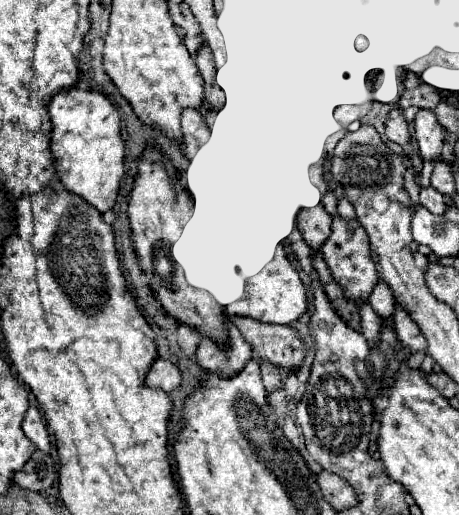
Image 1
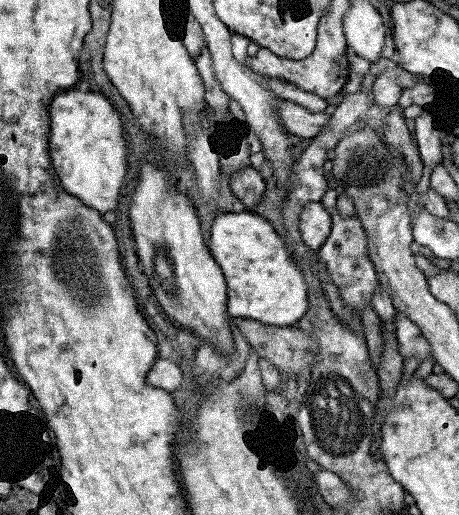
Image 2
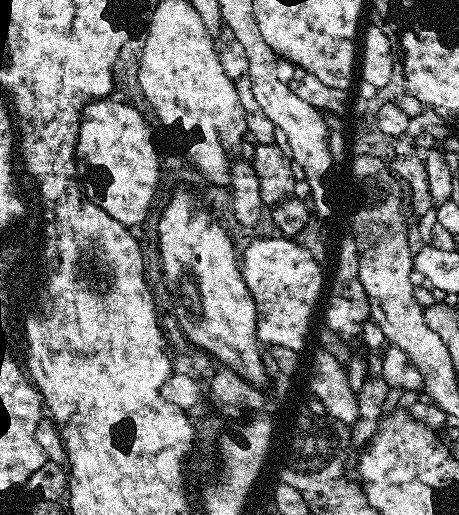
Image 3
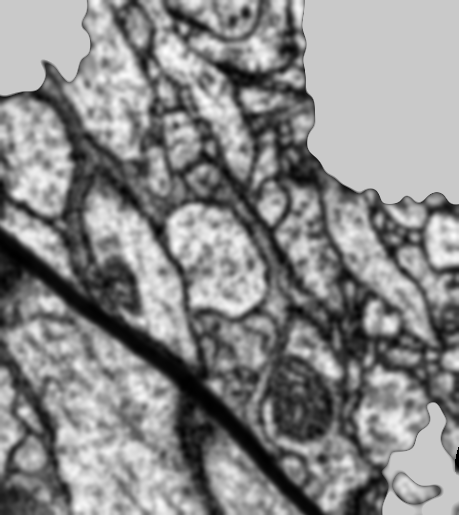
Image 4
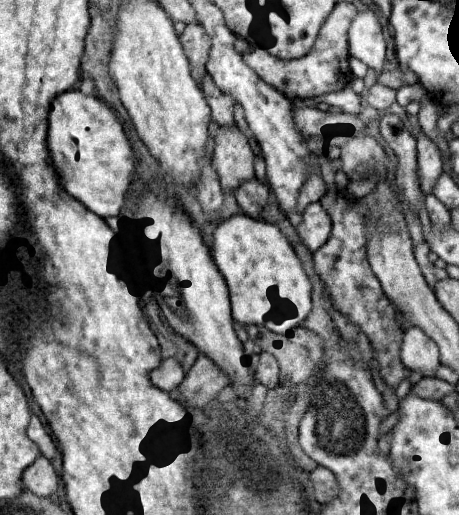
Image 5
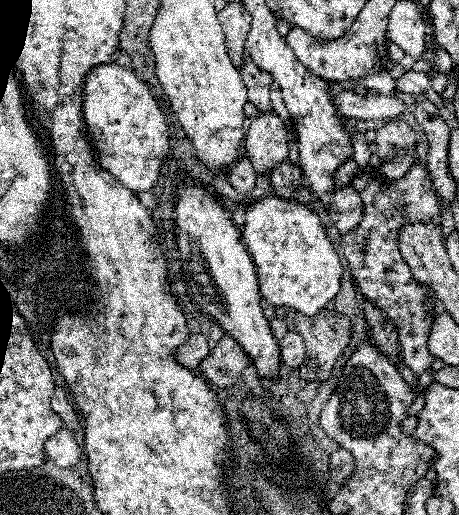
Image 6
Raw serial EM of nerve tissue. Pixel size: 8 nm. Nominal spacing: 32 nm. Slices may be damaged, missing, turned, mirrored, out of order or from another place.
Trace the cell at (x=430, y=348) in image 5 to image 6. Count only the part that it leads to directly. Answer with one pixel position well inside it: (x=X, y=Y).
(x=447, y=342)

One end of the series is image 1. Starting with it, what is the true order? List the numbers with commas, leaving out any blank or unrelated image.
1, 2, 3, 4, 5, 6

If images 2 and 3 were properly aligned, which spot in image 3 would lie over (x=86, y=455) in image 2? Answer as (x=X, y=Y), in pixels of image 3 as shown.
(x=95, y=465)

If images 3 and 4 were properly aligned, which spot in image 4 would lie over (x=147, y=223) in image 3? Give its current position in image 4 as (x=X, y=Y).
(x=68, y=211)

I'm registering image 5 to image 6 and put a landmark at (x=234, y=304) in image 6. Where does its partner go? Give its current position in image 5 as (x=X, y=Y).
(x=207, y=326)

